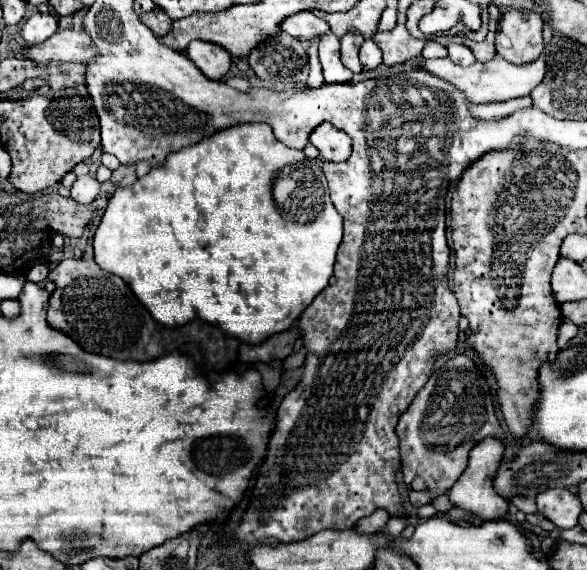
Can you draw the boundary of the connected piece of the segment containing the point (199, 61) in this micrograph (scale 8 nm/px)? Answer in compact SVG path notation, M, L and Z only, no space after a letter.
M192 40L186 56L212 80L220 80L232 66L232 56L214 42Z

